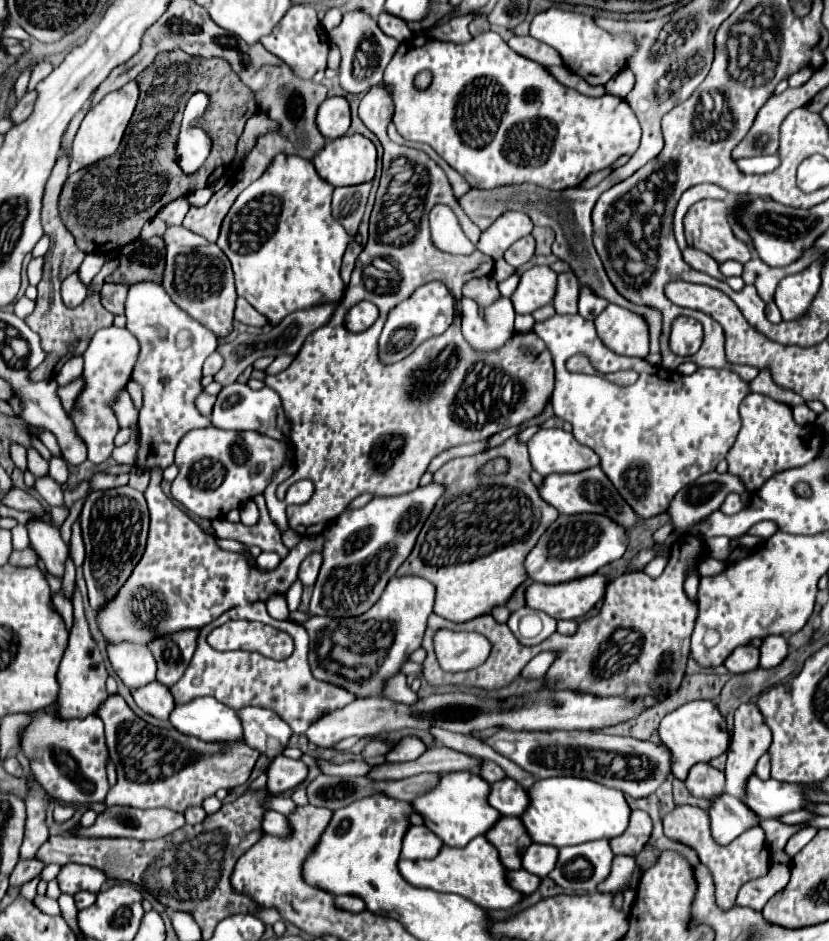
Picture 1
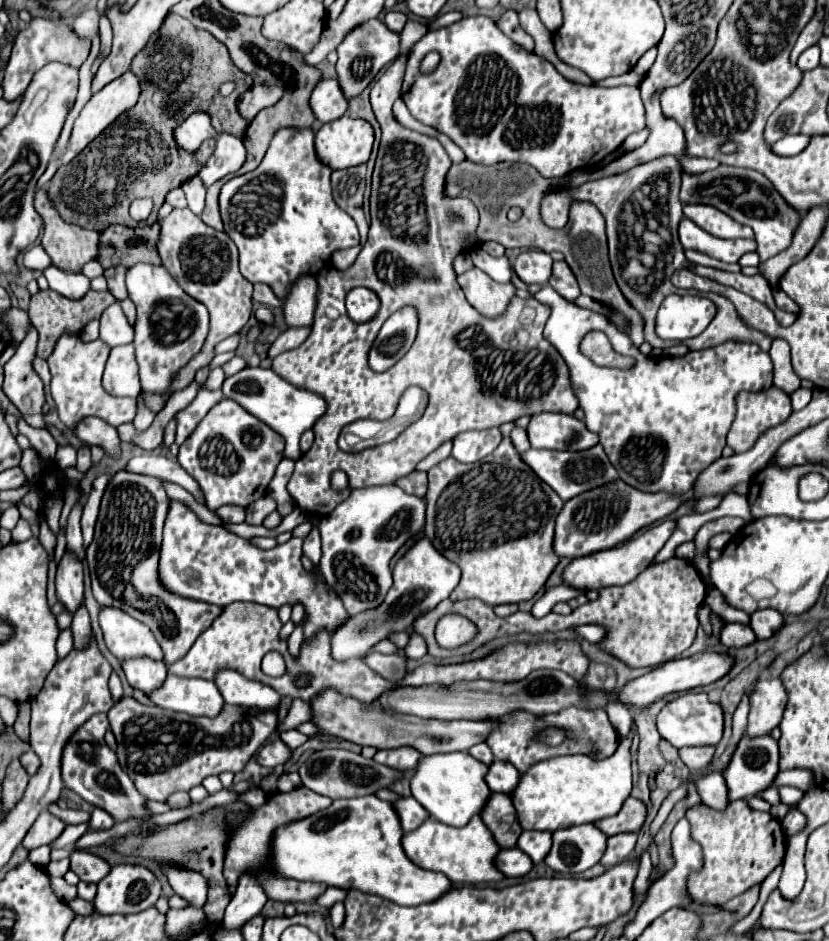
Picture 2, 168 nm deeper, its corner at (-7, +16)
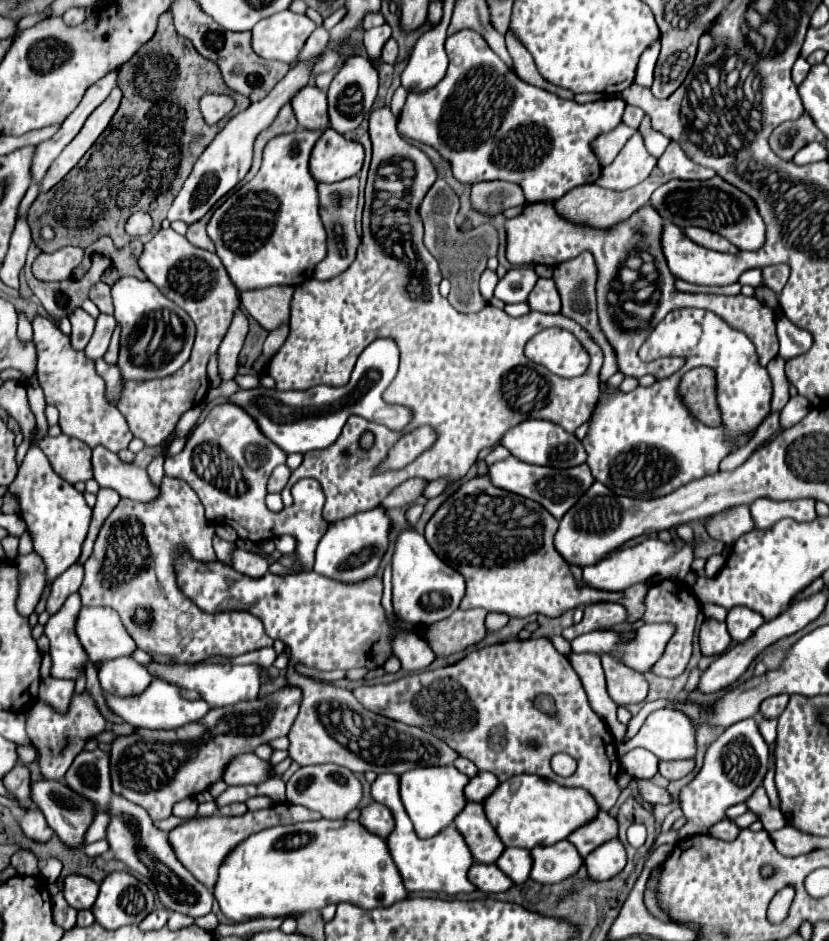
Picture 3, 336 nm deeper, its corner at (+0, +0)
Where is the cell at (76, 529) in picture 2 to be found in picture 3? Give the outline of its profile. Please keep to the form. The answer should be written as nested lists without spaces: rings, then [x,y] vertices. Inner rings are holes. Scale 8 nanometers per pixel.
[[[74,564],[72,568],[68,568],[62,576],[58,576],[50,588],[50,596],[46,600],[46,612],[50,616],[54,616],[54,612],[58,612],[62,608],[62,604],[66,602],[66,598],[72,592],[78,592],[80,584],[84,578],[84,568],[82,564]]]

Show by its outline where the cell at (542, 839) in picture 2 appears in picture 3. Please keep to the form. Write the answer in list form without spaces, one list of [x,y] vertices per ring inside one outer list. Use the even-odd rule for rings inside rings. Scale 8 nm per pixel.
[[[506,848],[502,852],[502,856],[496,860],[496,866],[514,882],[514,884],[522,884],[528,880],[530,874],[530,864],[532,864],[532,856],[528,850],[522,848]]]

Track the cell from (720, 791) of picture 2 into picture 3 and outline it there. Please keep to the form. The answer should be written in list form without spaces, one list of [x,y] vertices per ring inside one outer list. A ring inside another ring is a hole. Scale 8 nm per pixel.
[[[638,780],[638,792],[650,804],[668,804],[668,798],[670,798],[664,788],[652,784],[650,780]]]

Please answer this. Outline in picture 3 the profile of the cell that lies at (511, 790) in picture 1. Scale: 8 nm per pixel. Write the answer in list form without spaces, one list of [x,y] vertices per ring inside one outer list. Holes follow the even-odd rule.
[[[478,772],[476,776],[470,778],[470,784],[466,784],[466,800],[482,802],[490,796],[490,792],[494,792],[496,786],[498,786],[498,780],[494,774]]]

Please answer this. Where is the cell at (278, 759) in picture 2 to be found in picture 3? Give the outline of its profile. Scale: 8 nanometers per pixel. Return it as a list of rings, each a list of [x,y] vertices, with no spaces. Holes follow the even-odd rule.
[[[238,754],[222,772],[222,780],[228,786],[242,786],[242,784],[260,784],[268,780],[270,764],[260,760],[256,754]]]

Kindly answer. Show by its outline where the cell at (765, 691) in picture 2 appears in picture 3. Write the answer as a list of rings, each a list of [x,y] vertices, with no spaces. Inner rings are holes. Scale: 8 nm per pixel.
[[[778,694],[778,696],[770,696],[762,702],[760,706],[760,714],[766,716],[766,718],[778,718],[782,714],[782,710],[786,708],[788,704],[788,694]]]

